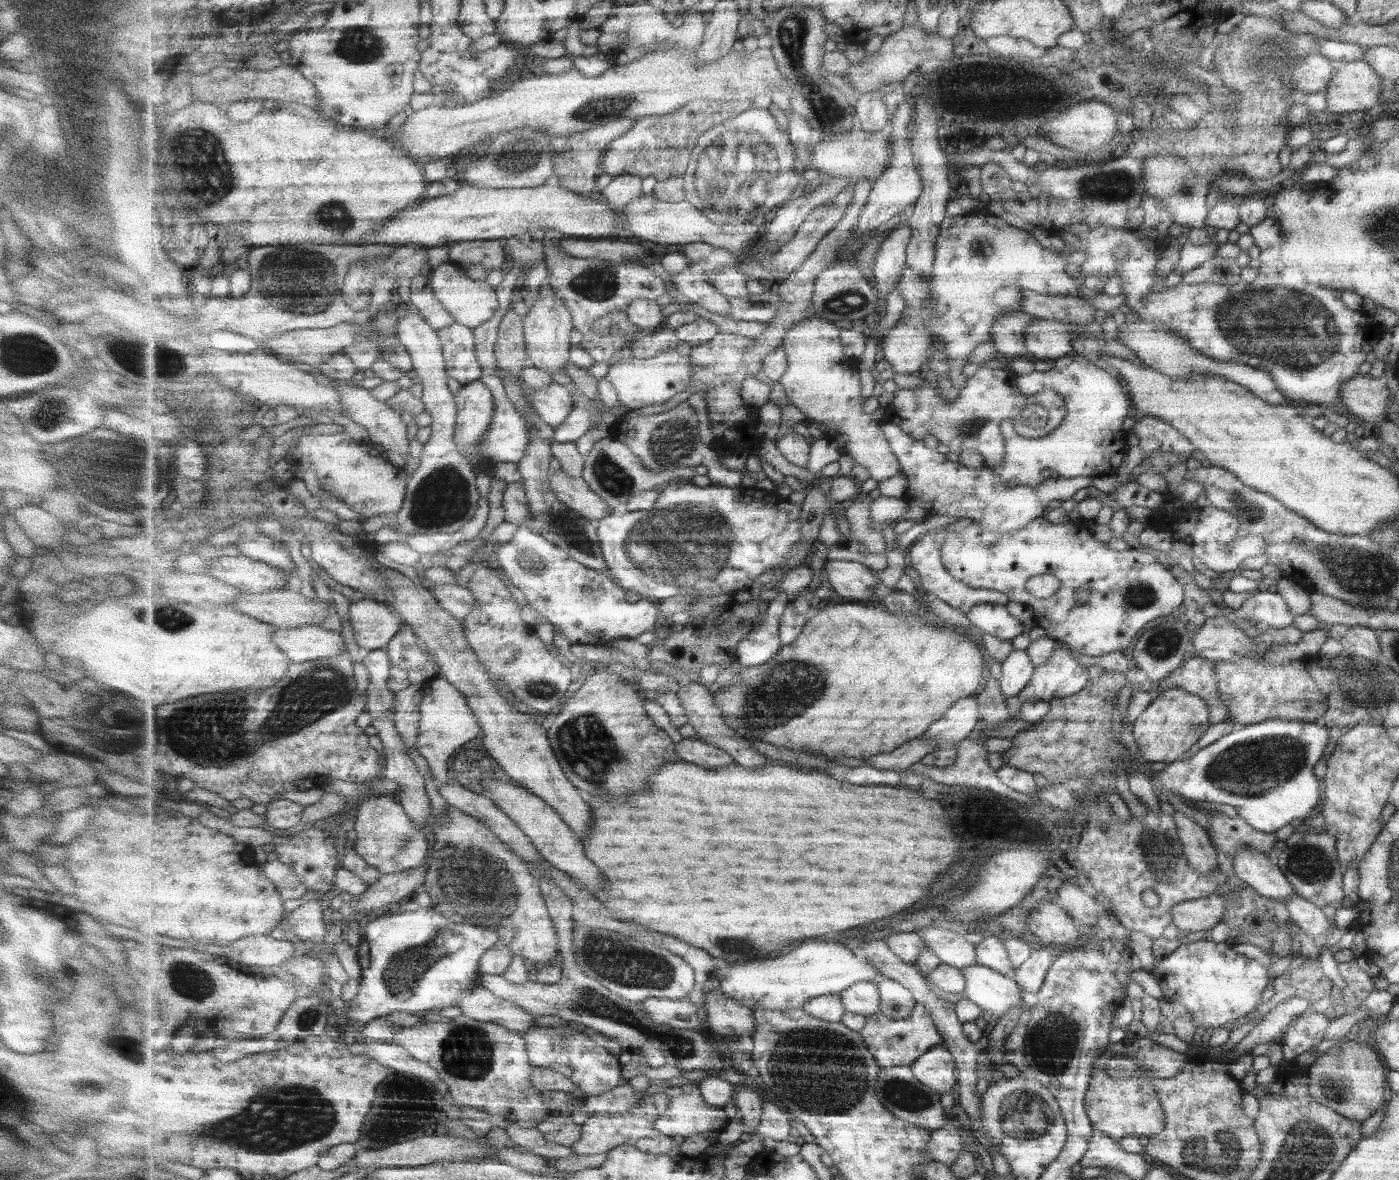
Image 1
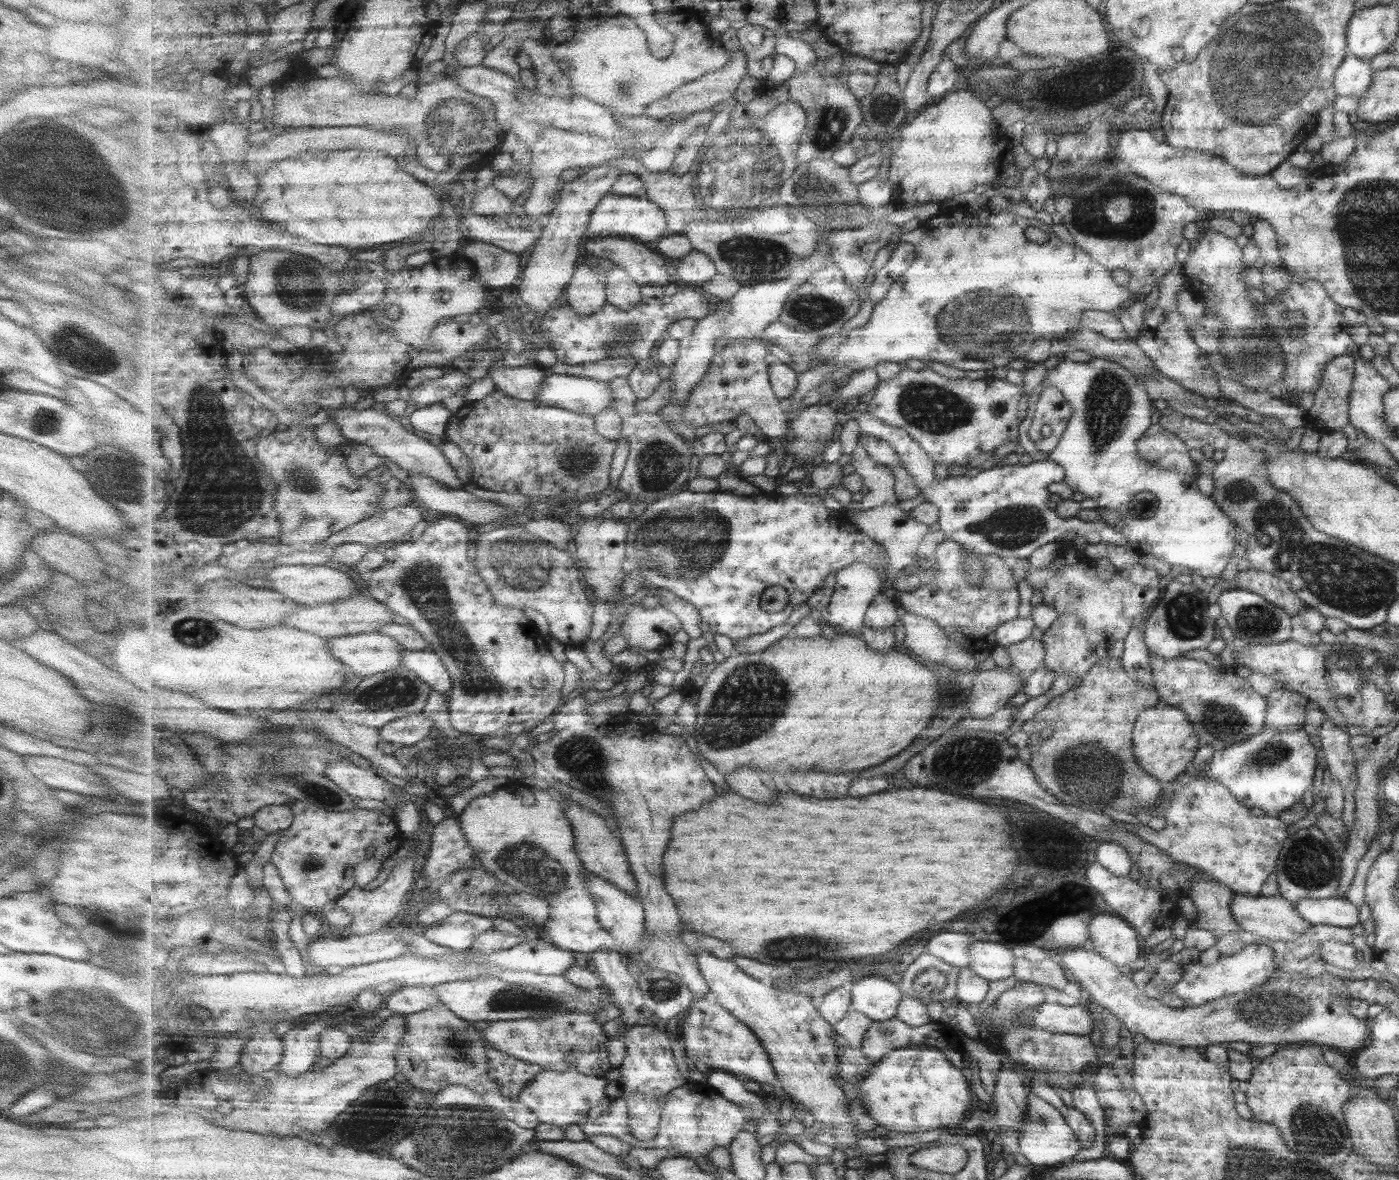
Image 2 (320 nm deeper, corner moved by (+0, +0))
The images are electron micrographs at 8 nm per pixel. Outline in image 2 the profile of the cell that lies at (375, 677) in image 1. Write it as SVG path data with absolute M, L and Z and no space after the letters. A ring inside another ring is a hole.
M419 713L393 720L380 728L380 738L390 744L410 747L428 738L436 726L435 720Z

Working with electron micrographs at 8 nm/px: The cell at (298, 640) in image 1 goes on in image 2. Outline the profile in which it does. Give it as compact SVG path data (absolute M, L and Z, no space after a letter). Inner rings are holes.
M378 632L335 638L331 640L331 650L363 679L401 667L406 652L396 638Z

